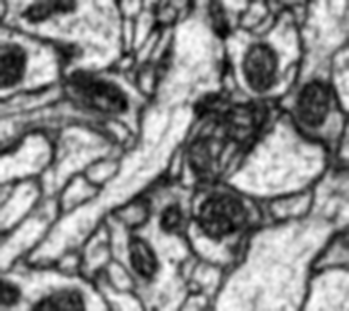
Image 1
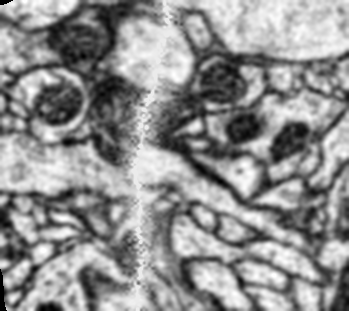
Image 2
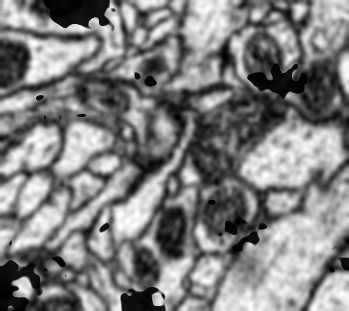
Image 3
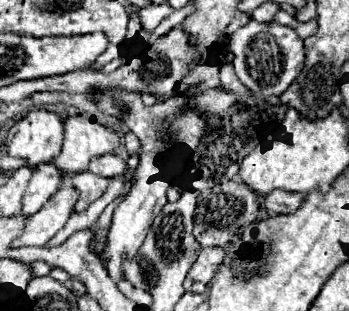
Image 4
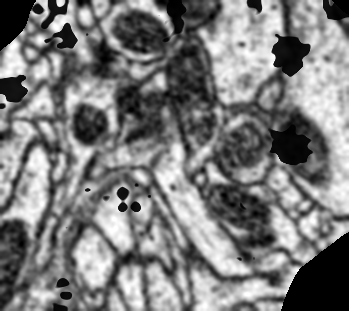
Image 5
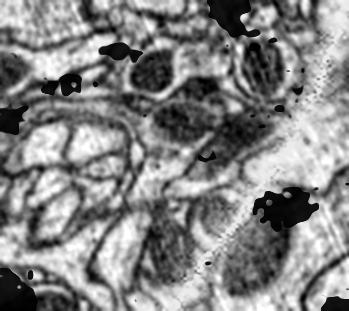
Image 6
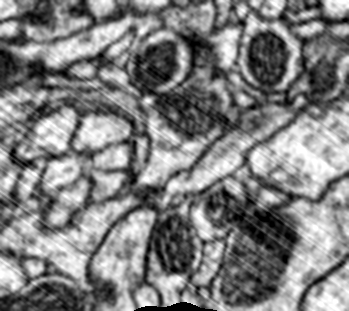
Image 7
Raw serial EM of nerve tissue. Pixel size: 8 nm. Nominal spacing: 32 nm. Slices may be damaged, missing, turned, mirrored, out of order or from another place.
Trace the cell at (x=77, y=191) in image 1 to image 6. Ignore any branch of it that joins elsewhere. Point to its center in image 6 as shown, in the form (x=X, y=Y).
(x=95, y=192)

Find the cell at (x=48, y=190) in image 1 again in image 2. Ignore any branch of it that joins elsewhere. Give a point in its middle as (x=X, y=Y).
(x=191, y=241)

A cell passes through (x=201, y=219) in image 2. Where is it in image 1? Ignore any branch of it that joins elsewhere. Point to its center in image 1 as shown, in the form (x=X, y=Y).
(x=98, y=174)

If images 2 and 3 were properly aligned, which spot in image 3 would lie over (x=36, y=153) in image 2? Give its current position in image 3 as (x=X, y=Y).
(x=223, y=25)

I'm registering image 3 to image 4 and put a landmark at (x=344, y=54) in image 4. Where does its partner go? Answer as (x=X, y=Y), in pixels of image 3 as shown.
(x=340, y=49)

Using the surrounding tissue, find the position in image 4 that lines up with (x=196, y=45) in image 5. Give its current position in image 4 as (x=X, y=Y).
(x=280, y=115)

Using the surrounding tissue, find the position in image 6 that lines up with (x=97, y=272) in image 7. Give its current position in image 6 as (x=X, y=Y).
(x=93, y=279)

